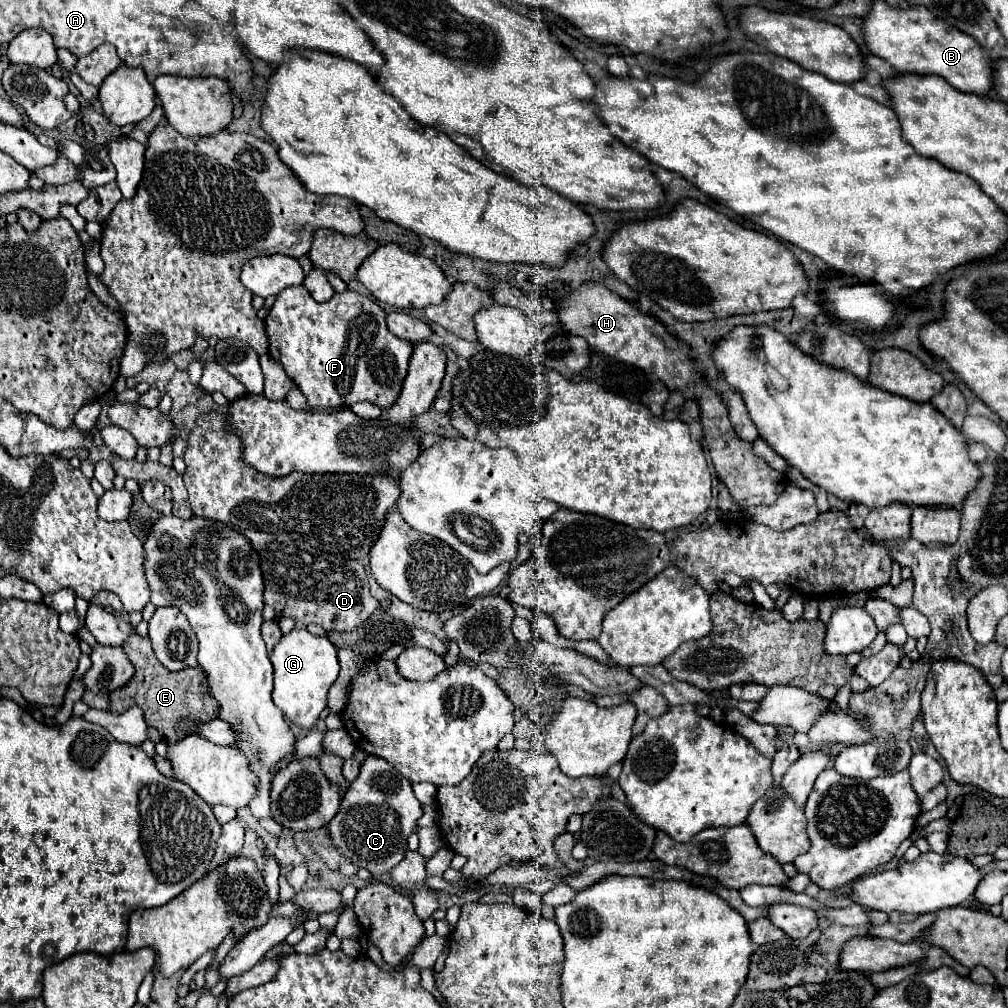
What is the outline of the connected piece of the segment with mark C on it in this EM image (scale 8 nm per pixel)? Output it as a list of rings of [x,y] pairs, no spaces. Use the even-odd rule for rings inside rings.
[[[367,756],[367,760],[361,764],[359,778],[349,786],[341,800],[341,810],[329,822],[327,830],[341,854],[377,876],[391,872],[391,868],[403,860],[407,836],[415,830],[421,814],[423,808],[413,796],[411,782],[405,780],[405,776],[401,776],[383,758]]]

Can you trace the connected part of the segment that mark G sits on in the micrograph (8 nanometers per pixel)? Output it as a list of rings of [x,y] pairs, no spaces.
[[[293,628],[289,634],[281,636],[281,640],[273,646],[269,656],[271,656],[271,664],[273,664],[273,702],[275,702],[275,706],[291,722],[297,722],[299,726],[311,728],[315,724],[315,720],[319,718],[319,712],[327,706],[327,692],[339,674],[339,662],[337,662],[335,646],[325,636],[313,636],[307,630]]]

